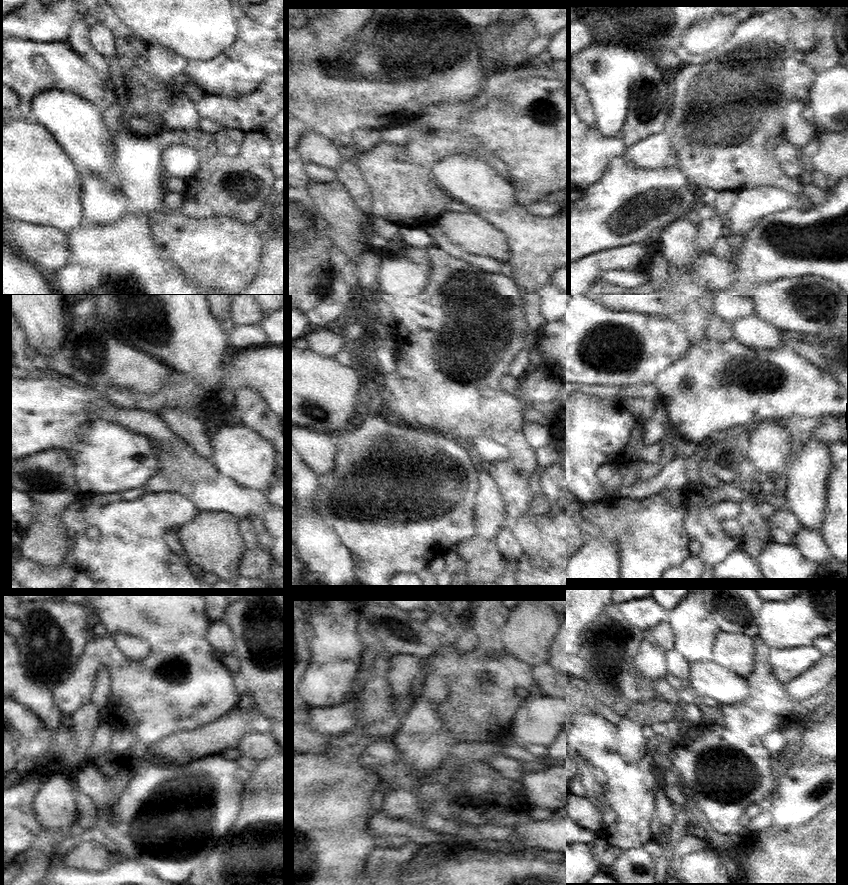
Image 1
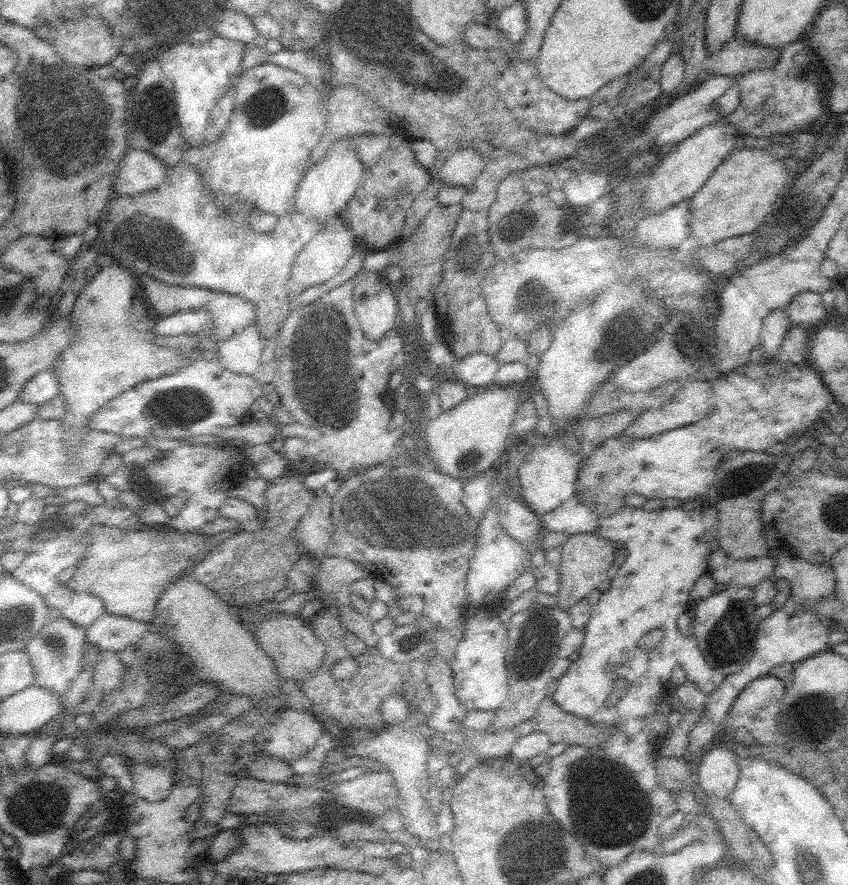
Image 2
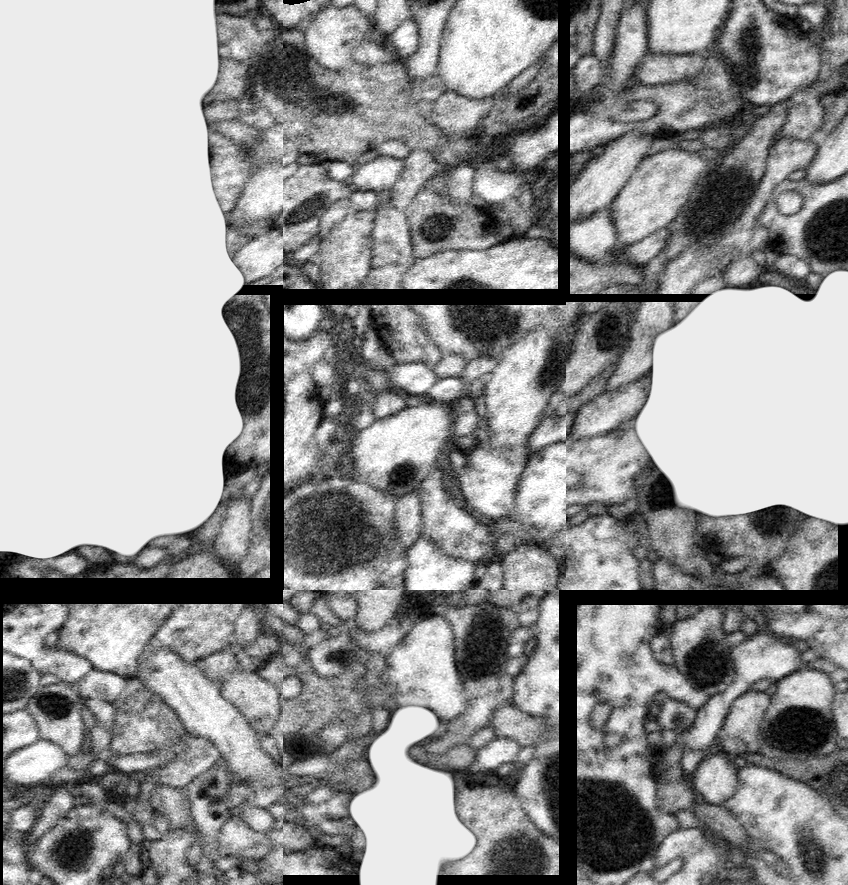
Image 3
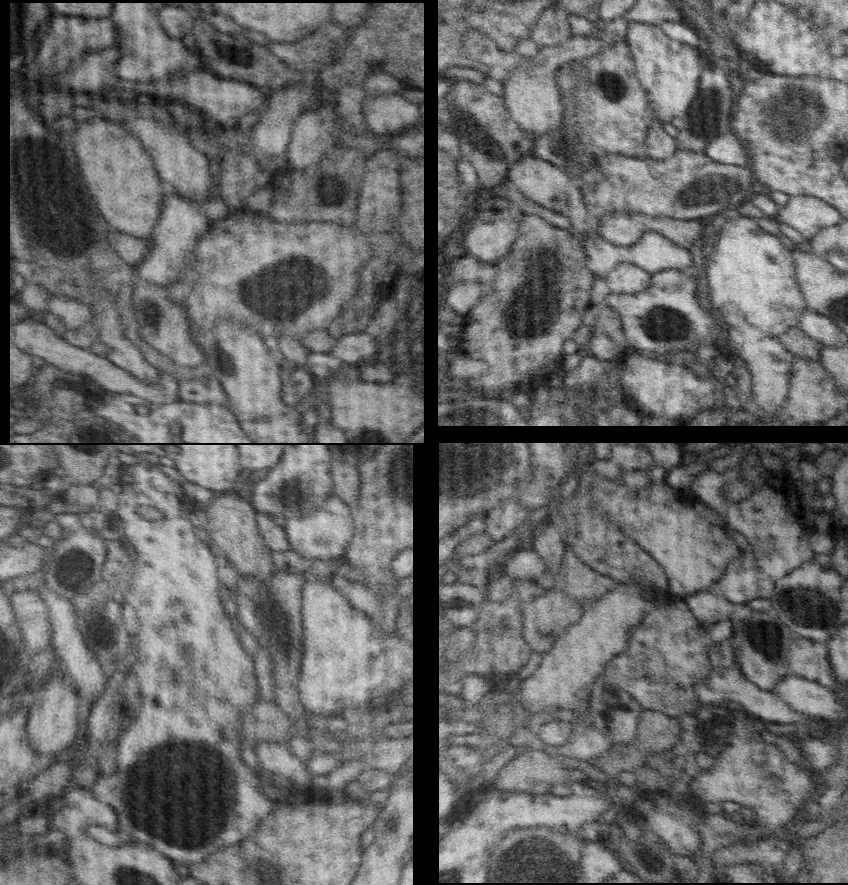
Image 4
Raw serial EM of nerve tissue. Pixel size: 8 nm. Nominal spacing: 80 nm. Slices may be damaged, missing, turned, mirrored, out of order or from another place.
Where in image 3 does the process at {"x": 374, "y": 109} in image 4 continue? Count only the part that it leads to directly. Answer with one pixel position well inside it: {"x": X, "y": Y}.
{"x": 383, "y": 173}

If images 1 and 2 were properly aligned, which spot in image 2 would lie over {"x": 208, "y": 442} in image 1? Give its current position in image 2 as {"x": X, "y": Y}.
{"x": 574, "y": 464}

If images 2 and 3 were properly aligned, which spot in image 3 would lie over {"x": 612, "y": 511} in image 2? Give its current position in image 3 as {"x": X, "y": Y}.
{"x": 554, "y": 523}

